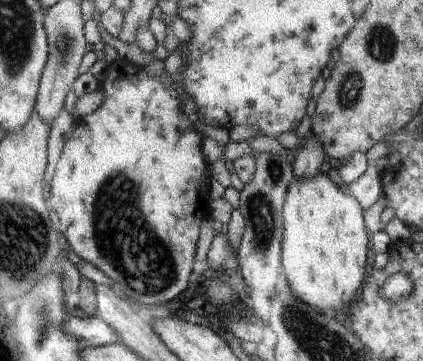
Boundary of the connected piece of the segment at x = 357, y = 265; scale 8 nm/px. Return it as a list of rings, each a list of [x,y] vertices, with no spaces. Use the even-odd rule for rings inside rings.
[[[325,165],[310,178],[296,178],[286,190],[283,205],[283,238],[281,241],[281,266],[290,290],[314,310],[342,310],[358,297],[359,290],[366,280],[365,270],[368,260],[369,232],[363,220],[363,209],[354,196],[344,192],[340,185],[331,180]]]

